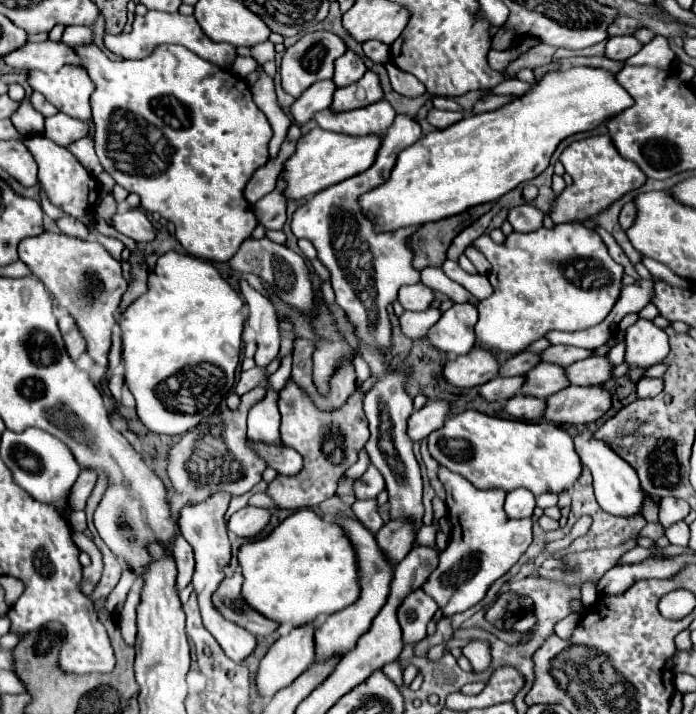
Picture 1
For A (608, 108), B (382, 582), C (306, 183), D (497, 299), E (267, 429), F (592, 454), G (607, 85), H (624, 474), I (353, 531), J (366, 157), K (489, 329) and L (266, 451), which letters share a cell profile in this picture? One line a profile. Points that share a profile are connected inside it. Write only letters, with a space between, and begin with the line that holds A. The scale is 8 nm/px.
A G
B I
C J
D K
E
F H
L

